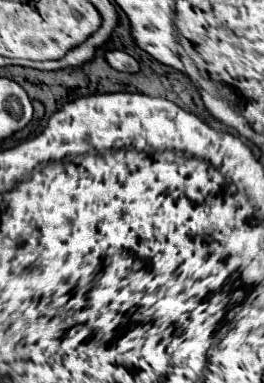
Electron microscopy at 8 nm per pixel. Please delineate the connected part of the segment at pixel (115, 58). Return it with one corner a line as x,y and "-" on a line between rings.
110,50
106,54
106,60
112,68
116,68
120,72
140,72
140,64
136,62
136,58
132,58
130,54
124,54
120,50

